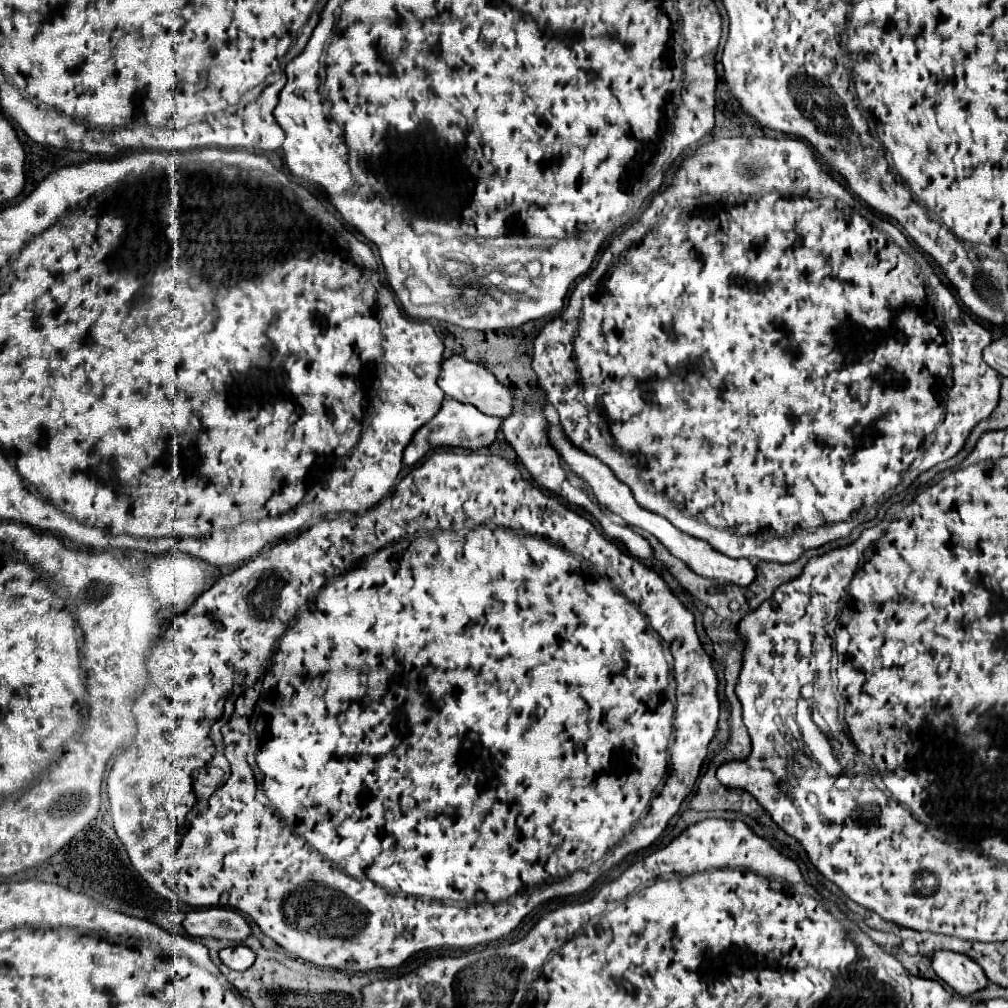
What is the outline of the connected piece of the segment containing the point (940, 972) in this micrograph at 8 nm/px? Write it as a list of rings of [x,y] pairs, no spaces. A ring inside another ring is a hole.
[[[936,951],[932,957],[932,967],[942,981],[964,997],[982,991],[988,985],[984,969],[962,953]]]

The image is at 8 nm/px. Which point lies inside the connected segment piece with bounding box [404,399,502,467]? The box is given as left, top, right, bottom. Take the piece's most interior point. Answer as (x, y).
(456, 425)

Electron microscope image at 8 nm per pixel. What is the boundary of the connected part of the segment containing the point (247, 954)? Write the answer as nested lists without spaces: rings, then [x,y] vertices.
[[[230,945],[220,951],[220,959],[234,971],[246,971],[254,963],[254,953],[246,945]]]

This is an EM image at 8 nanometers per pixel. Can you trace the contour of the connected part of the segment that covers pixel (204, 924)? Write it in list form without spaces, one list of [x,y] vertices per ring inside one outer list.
[[[212,907],[202,911],[192,911],[182,921],[186,933],[196,939],[212,937],[212,939],[228,939],[236,943],[244,943],[252,933],[248,921],[232,909]]]

